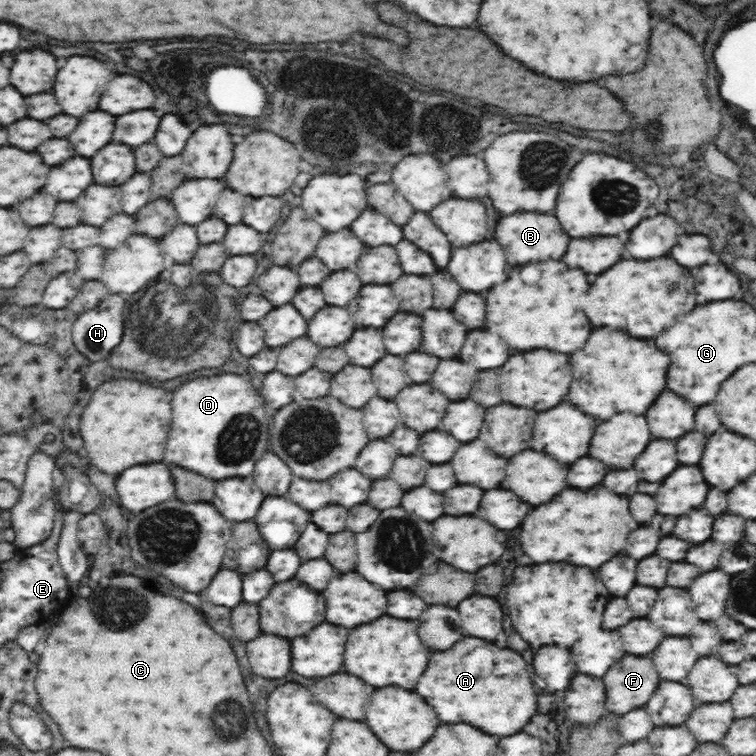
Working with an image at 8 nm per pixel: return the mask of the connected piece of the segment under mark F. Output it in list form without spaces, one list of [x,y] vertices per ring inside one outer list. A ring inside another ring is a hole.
[[[624,656],[604,676],[606,708],[616,714],[642,708],[656,692],[660,678],[652,660],[638,656]]]

